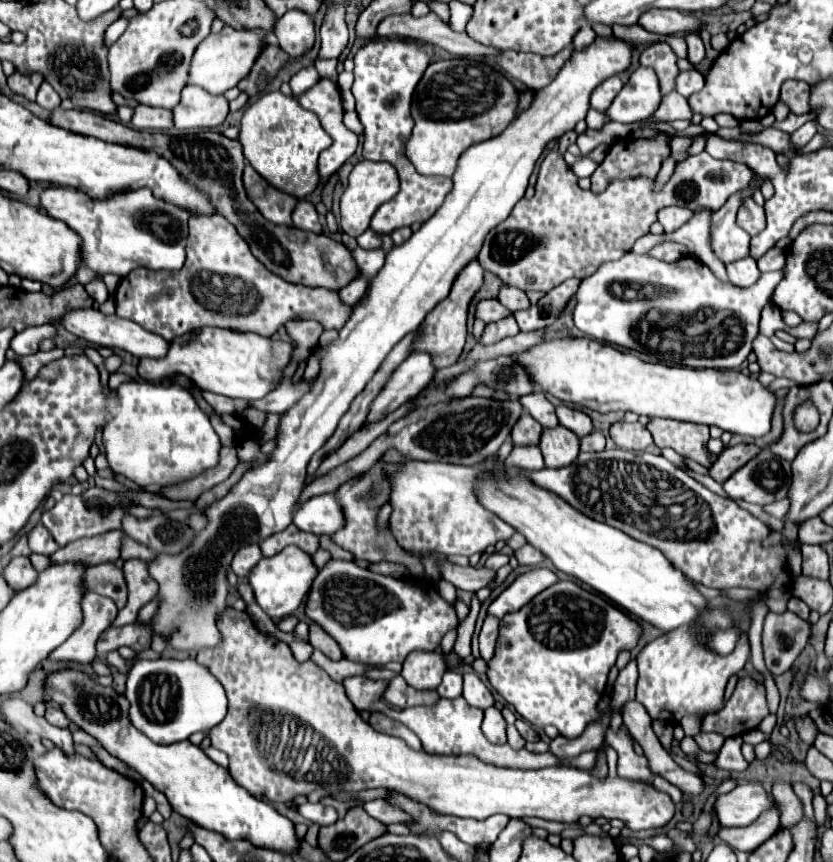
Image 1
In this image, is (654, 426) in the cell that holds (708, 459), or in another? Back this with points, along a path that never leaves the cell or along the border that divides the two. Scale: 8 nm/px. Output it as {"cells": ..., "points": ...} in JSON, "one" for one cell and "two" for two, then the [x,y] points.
{"cells":"one","points":[[684,431]]}

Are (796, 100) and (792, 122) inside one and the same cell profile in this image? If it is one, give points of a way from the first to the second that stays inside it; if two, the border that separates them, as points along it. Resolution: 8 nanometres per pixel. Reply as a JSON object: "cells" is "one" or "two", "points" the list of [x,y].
{"cells":"two","points":[[790,111],[797,115],[808,114],[810,111]]}

